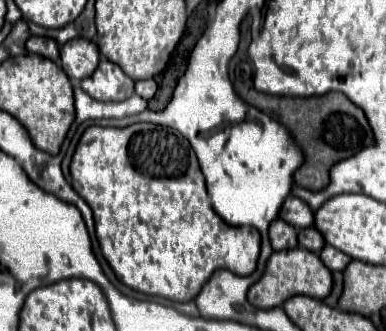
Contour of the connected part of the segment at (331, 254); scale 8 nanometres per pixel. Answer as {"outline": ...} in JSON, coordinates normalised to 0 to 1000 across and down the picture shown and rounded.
{"outline":[[[842,740],[837,758],[826,764],[826,776],[832,776],[832,789],[837,789],[858,819],[889,819],[889,813],[904,801],[904,789],[909,789],[904,770],[894,770],[894,764],[878,758],[878,752],[863,752],[858,740]]]}

